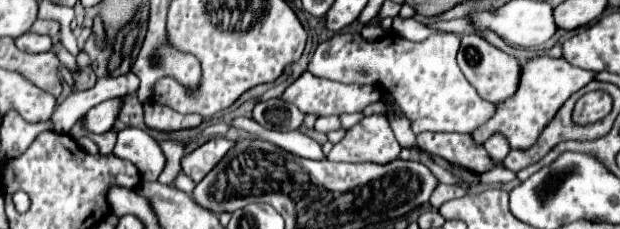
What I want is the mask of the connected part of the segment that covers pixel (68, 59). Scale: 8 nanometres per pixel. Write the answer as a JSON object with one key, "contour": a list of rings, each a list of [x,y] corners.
{"contour":[[[56,42],[54,48],[56,48],[56,54],[58,54],[60,62],[66,64],[70,70],[76,70],[76,60],[74,60],[74,56],[72,56],[64,46],[62,46],[62,42]]]}

